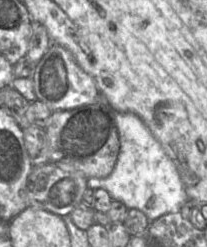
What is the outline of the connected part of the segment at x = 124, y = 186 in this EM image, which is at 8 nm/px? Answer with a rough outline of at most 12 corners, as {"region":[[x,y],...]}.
{"region":[[114,112],[116,165],[106,190],[149,222],[188,196],[174,163],[137,115]]}

